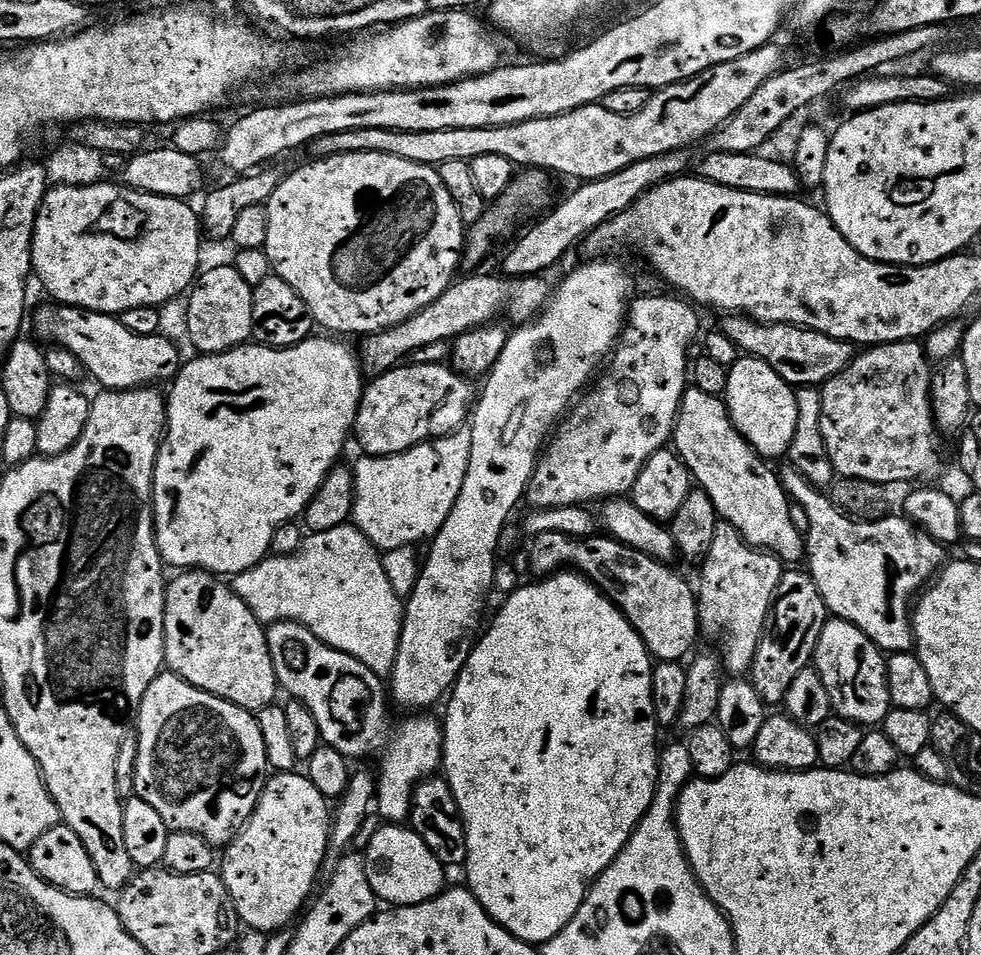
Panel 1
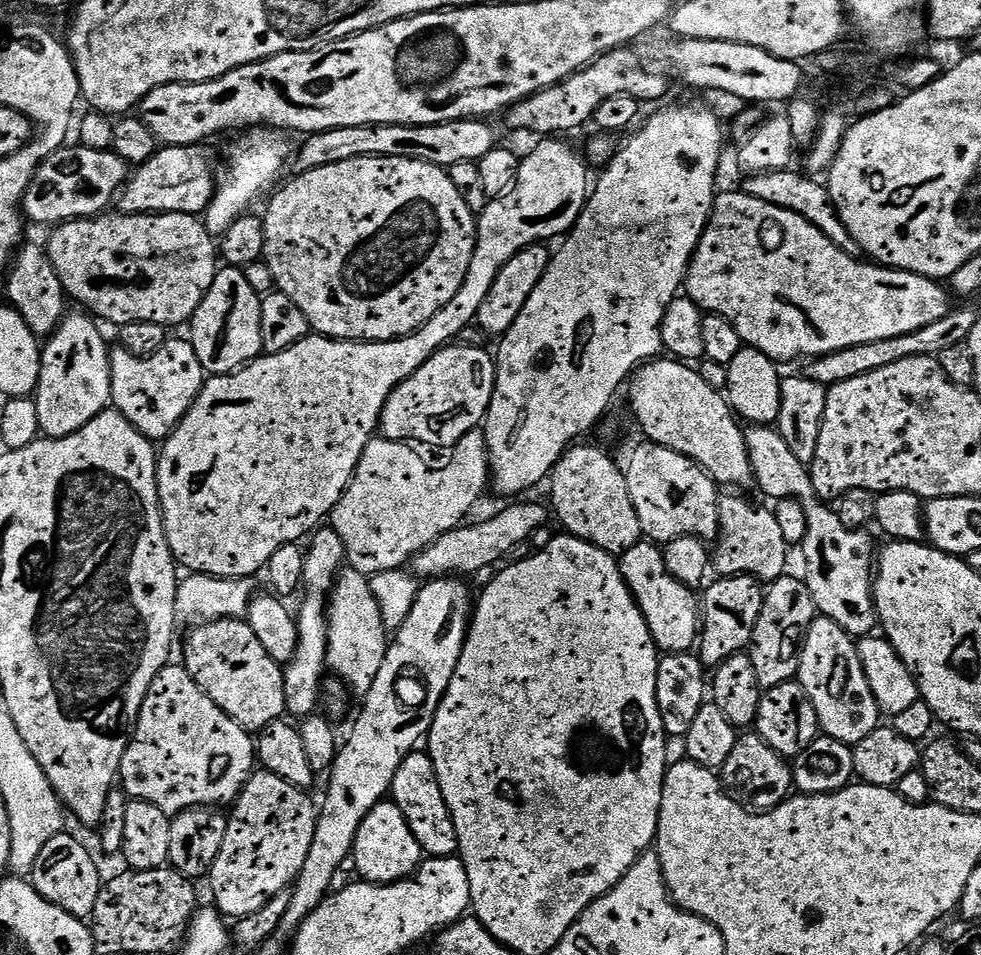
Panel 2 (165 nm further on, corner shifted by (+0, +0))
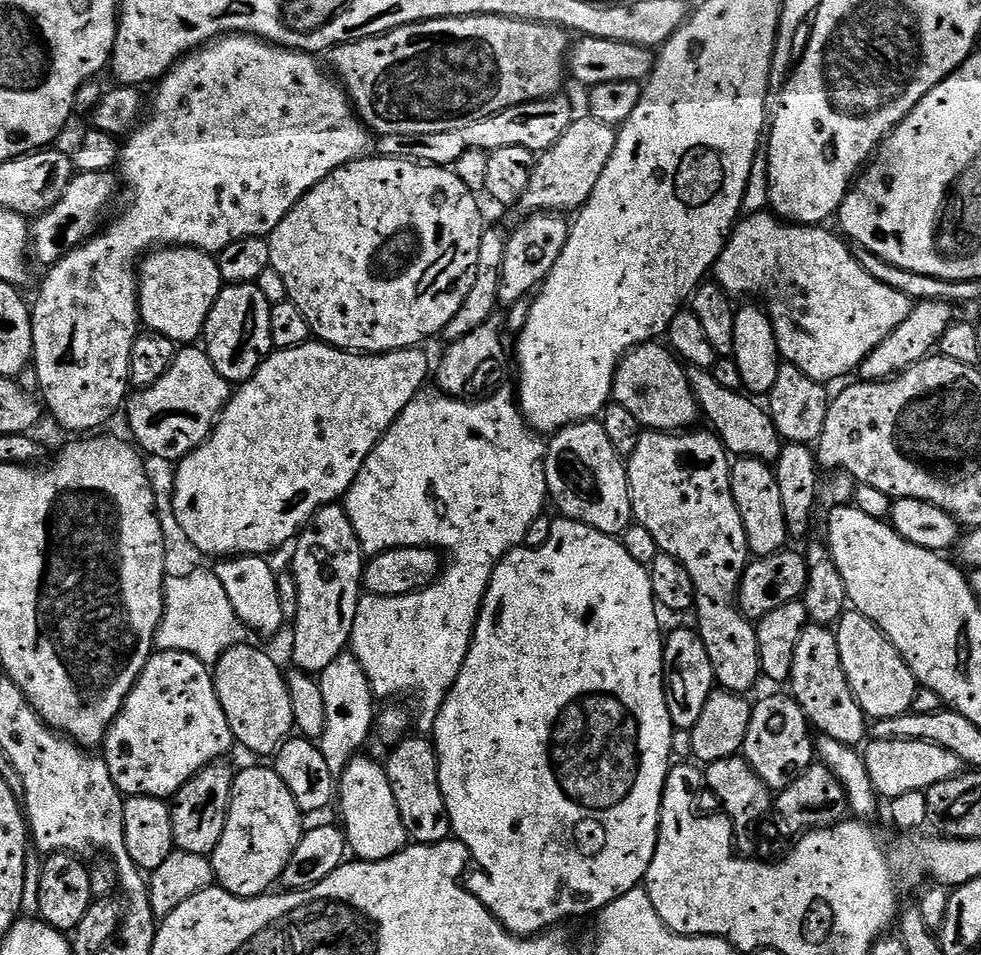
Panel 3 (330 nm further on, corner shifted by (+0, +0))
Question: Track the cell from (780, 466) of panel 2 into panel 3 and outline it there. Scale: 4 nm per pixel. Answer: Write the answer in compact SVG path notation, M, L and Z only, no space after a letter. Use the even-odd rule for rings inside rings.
M689 367L687 374L696 405L700 408L703 419L705 421L708 419L713 424L711 427L715 435L720 437L720 441L724 443L724 449L729 454L736 458L753 456L769 462L775 462L779 458L782 439L778 429L775 428L769 409L763 403L755 404L752 401L755 399L743 391L735 392L718 386L718 382L714 382L711 371Z

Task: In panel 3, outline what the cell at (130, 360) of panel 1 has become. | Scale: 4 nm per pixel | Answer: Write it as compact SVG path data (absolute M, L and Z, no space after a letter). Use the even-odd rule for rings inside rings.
M184 346L177 351L170 370L166 370L162 378L154 381L149 388L139 389L135 395L126 404L131 439L138 445L139 451L149 457L179 462L207 440L216 427L221 412L228 404L230 382L214 370L203 347Z

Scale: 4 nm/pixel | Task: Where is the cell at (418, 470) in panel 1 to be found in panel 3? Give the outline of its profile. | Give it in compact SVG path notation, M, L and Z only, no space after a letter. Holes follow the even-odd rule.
M497 387L491 394L473 399L471 402L464 398L453 399L451 396L443 394L435 394L436 396L417 395L416 399L411 400L400 411L396 421L389 426L381 440L376 443L375 450L366 458L362 470L356 476L352 489L346 497L348 517L354 526L356 537L360 540L361 549L365 553L385 552L387 548L434 548L446 557L446 563L443 565L440 575L437 576L434 583L429 584L426 588L400 596L361 595L355 610L350 641L351 655L355 656L362 666L362 670L372 687L373 697L380 699L381 696L382 699L388 700L391 696L413 696L417 706L420 707L420 724L424 730L431 729L432 725L436 723L440 707L443 706L448 691L452 689L462 670L468 647L472 644L472 632L476 629L476 620L480 617L480 608L484 604L484 595L488 584L492 581L493 570L513 548L521 547L527 541L524 539L527 538L532 523L539 518L540 511L544 508L544 500L546 504L548 496L548 483L544 469L545 441L539 435L534 434L528 423L524 421L524 413L520 410L513 389L511 392L510 389L504 387Z

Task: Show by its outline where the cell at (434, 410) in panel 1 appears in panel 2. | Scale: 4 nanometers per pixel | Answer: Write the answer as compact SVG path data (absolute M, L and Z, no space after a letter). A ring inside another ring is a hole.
M445 345L386 398L378 429L383 439L422 442L450 450L487 419L496 385L495 357L476 346L458 345Z

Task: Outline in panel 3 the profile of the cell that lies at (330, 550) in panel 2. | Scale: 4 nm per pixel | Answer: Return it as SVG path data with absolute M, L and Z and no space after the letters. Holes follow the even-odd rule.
M339 503L319 508L297 535L292 550L290 576L296 585L293 665L299 671L319 674L334 658L345 655L349 647L355 610L362 595L366 556L347 511Z

